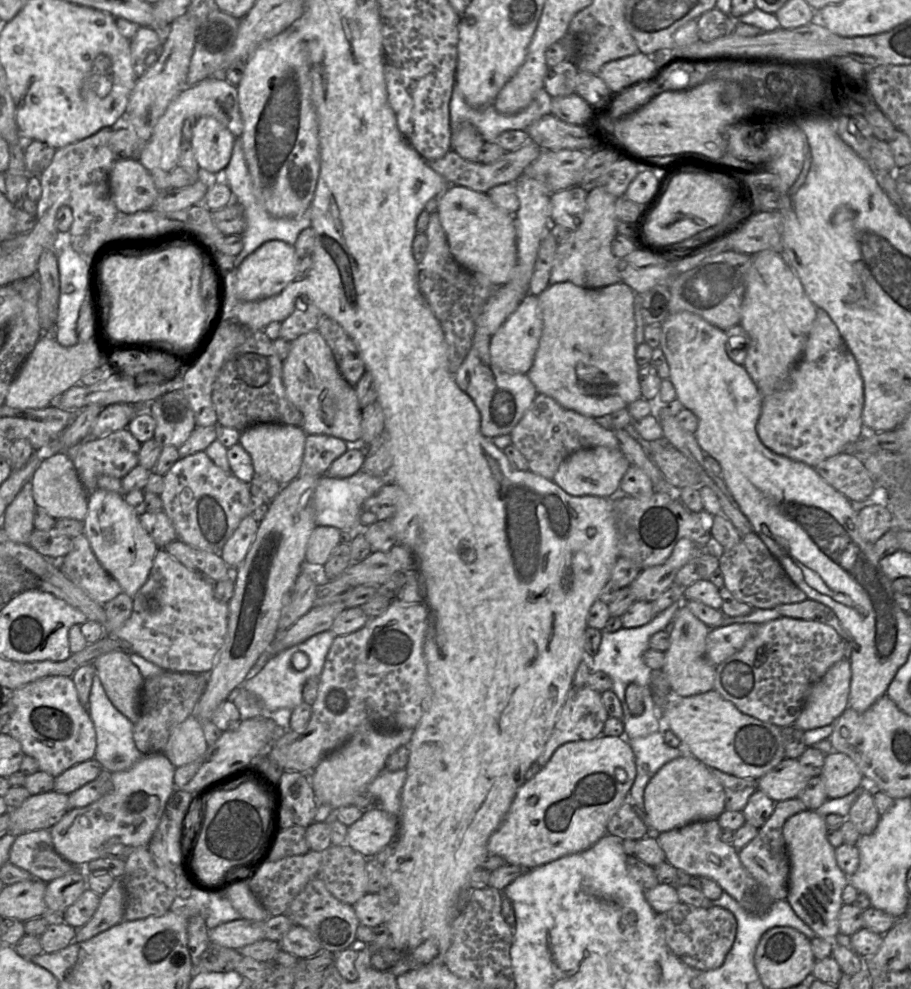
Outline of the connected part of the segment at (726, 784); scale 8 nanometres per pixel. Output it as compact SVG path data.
M710 768L712 774L719 780L725 792L725 810L742 811L750 796L758 790L757 780L739 778Z

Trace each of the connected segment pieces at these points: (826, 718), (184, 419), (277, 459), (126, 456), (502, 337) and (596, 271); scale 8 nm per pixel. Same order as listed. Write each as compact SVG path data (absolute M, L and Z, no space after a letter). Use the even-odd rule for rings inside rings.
M845 657L836 662L809 690L795 725L803 731L827 726L848 707L851 666Z
M181 389L152 401L146 411L156 421L154 438L162 447L181 447L196 428L193 410Z
M259 423L242 430L238 443L249 453L256 478L273 479L281 485L286 485L299 476L306 436L301 427L294 425Z
M125 428L100 438L89 437L85 441L67 450L78 477L88 494L98 488L101 476L122 479L139 464L141 443Z
M528 293L490 340L490 356L493 364L508 373L528 373L539 345L542 327L538 297Z
M594 187L588 192L587 199L586 199L586 210L585 210L584 217L583 217L583 220L580 226L576 230L570 231L568 236L560 244L557 245L555 259L554 259L553 266L551 269L551 274L550 274L550 280L549 280L550 284L556 284L556 283L561 283L561 282L571 282L574 285L582 287L582 288L598 289L598 288L603 288L603 287L607 287L607 286L622 282L622 277L618 269L619 259L615 257L611 251L612 241L617 235L616 221L618 218L616 216L615 204L618 198L620 197L615 197L611 195L605 189L601 187Z

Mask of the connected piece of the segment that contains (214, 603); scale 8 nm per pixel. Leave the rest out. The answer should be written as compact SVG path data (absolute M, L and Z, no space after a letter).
M158 549L147 581L133 597L132 613L113 637L129 642L133 652L165 671L209 674L228 630L228 604L214 597L214 585L195 574L164 549Z

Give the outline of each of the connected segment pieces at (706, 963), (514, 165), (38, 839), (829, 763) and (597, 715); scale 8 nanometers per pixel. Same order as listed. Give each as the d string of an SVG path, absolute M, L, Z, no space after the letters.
M679 902L672 909L658 913L658 920L672 954L687 966L701 971L714 970L723 964L737 930L734 915L717 906L698 908Z
M529 140L517 150L505 154L492 164L482 164L463 159L454 150L450 150L444 157L427 161L429 166L446 179L449 185L458 185L473 191L487 193L491 188L505 183L515 183L524 170L539 156L542 149Z
M50 829L35 830L15 837L8 861L45 883L76 869L55 850Z
M830 752L825 755L819 777L824 783L828 799L842 798L858 788L862 781L867 784L870 782L856 763L841 752Z
M588 685L572 687L566 701L561 708L553 731L544 747L543 752L537 759L539 765L544 766L552 757L553 753L563 744L578 740L591 740L603 734L604 724L609 717L603 705L601 694Z

